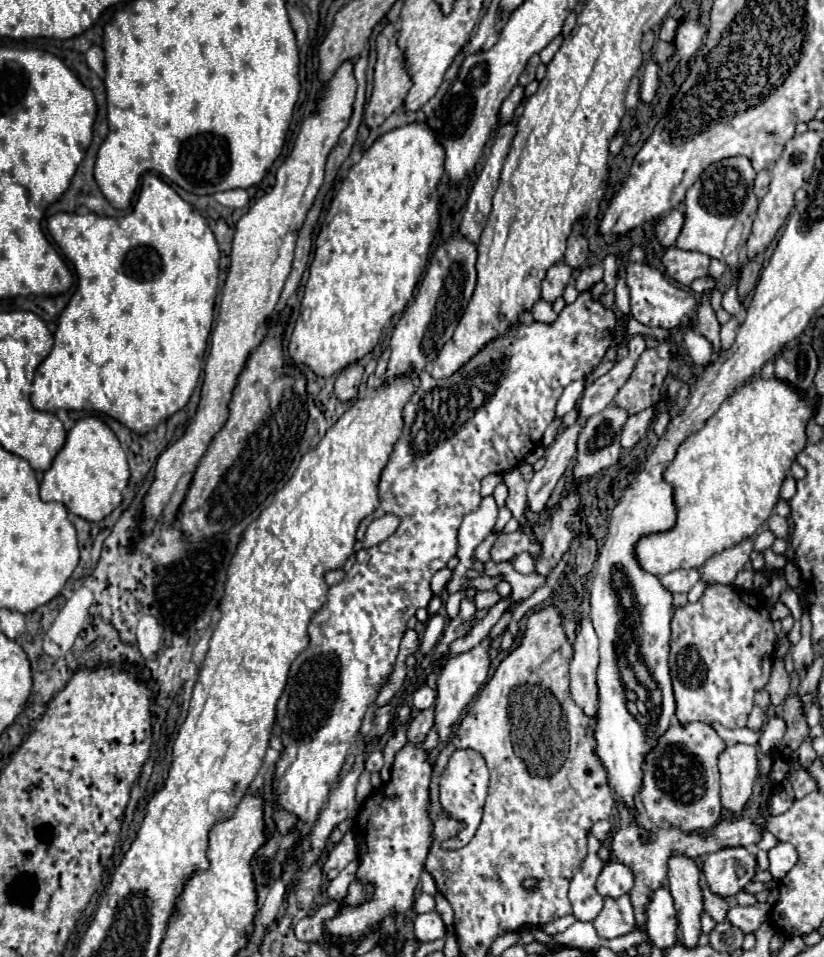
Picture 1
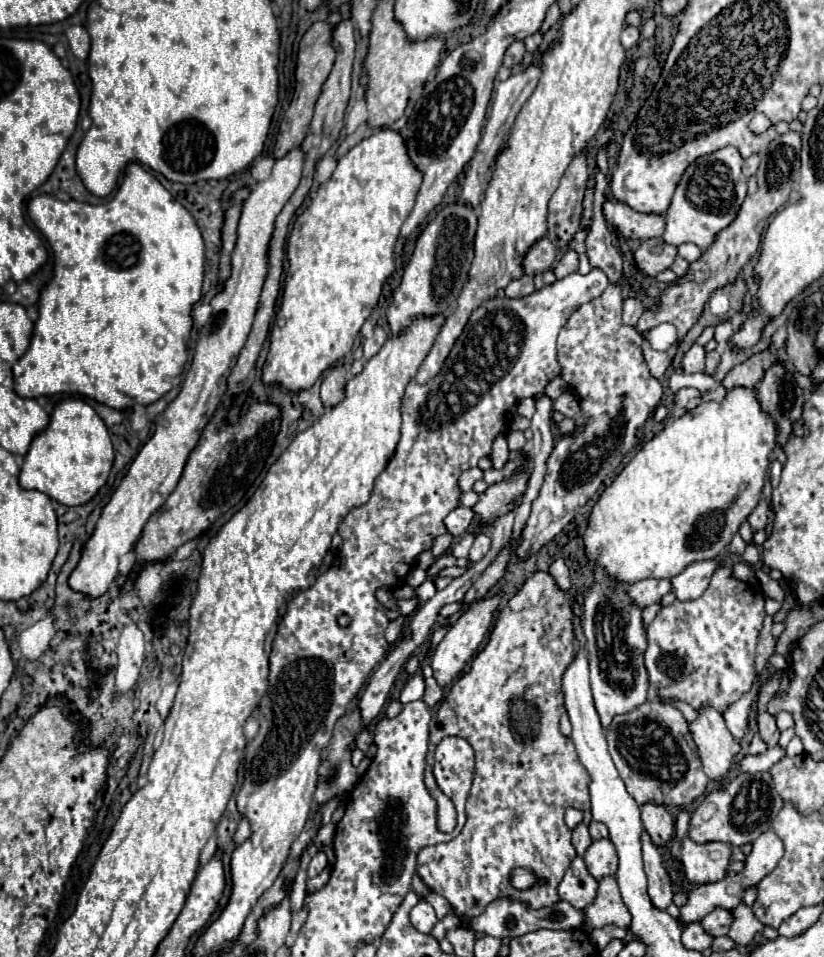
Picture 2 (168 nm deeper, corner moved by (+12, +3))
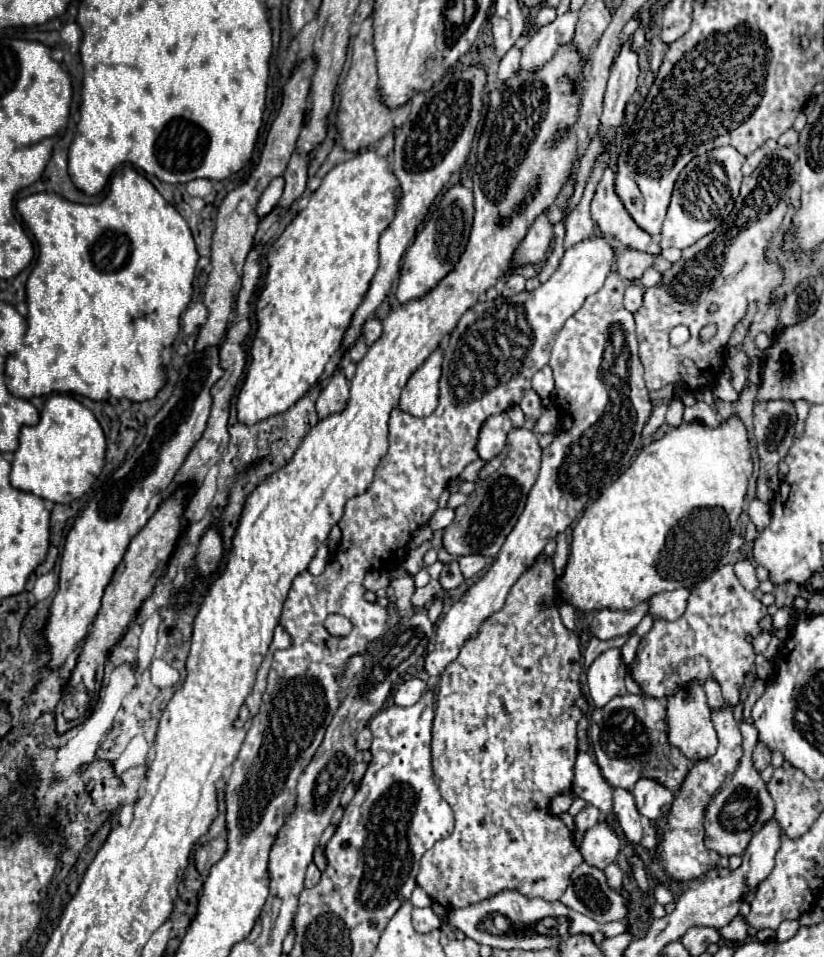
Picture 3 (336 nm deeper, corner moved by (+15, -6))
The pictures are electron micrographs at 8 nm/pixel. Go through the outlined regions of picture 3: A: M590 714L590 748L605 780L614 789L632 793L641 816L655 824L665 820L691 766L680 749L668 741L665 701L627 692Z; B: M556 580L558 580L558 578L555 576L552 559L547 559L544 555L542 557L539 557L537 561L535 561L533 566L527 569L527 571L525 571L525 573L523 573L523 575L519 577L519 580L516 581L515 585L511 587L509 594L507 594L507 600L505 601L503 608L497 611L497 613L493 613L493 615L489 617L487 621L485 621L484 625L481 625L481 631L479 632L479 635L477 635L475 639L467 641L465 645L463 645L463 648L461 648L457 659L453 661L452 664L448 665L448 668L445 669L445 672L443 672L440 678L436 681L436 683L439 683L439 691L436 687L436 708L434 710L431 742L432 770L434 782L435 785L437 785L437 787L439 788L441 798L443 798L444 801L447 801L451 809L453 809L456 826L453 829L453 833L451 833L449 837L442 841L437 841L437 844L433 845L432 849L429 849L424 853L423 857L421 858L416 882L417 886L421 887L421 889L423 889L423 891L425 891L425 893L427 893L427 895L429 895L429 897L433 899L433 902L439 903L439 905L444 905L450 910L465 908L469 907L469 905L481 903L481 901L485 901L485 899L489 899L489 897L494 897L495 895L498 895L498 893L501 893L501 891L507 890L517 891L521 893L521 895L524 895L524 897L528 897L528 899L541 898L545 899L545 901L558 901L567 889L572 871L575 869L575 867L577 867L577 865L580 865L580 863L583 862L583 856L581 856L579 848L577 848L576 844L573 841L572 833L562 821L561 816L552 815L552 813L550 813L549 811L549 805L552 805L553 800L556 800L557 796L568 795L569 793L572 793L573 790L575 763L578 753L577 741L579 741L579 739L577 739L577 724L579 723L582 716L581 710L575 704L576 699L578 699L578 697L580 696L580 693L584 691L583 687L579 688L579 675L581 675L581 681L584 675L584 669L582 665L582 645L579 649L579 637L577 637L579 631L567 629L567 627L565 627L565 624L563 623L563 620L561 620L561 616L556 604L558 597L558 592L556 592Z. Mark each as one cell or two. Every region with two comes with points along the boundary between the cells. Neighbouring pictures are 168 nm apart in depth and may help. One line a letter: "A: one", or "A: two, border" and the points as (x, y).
A: two, border (633, 793), (632, 790), (635, 784), (641, 778), (648, 778), (661, 784), (674, 794)
B: one

